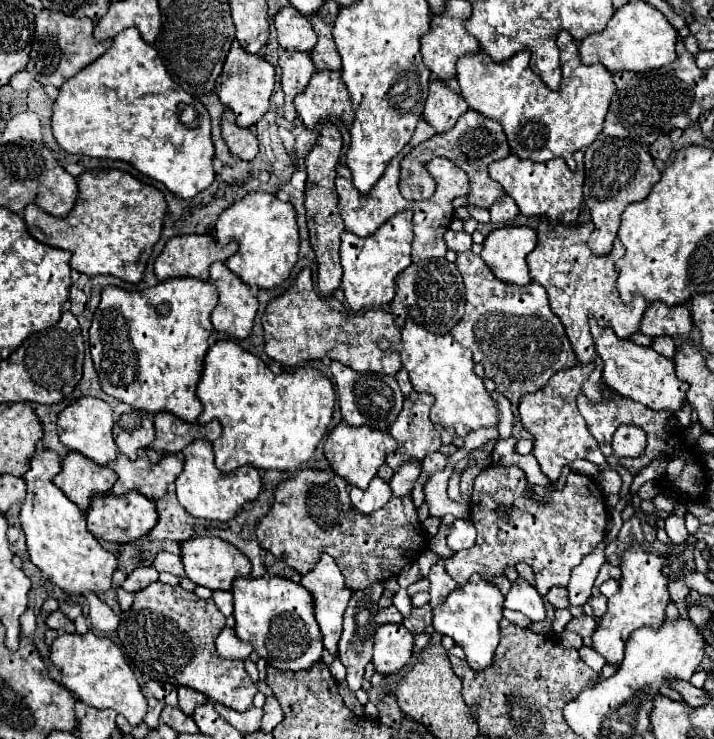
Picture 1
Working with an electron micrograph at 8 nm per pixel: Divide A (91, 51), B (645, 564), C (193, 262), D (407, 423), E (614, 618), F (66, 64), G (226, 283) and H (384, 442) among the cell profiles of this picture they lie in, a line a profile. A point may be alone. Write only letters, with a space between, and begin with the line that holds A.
A F
B E
C
D
G
H

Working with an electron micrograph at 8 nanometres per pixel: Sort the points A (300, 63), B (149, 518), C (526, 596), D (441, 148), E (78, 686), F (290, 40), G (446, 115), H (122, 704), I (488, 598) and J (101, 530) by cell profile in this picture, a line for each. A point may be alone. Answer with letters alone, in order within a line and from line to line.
A
B J
C
D
E H
F
G
I

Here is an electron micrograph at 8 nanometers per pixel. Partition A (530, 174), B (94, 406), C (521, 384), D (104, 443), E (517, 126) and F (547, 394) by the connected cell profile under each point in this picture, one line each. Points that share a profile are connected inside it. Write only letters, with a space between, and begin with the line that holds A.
A
B D
C
E
F

